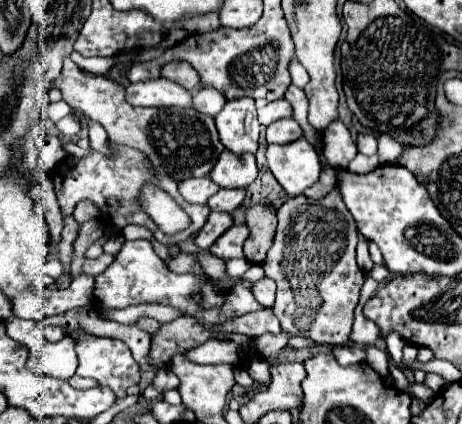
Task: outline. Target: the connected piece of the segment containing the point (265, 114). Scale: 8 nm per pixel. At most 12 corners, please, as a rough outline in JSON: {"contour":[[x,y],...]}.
{"contour":[[285,98],[269,102],[259,110],[261,126],[291,118],[291,104]]}

